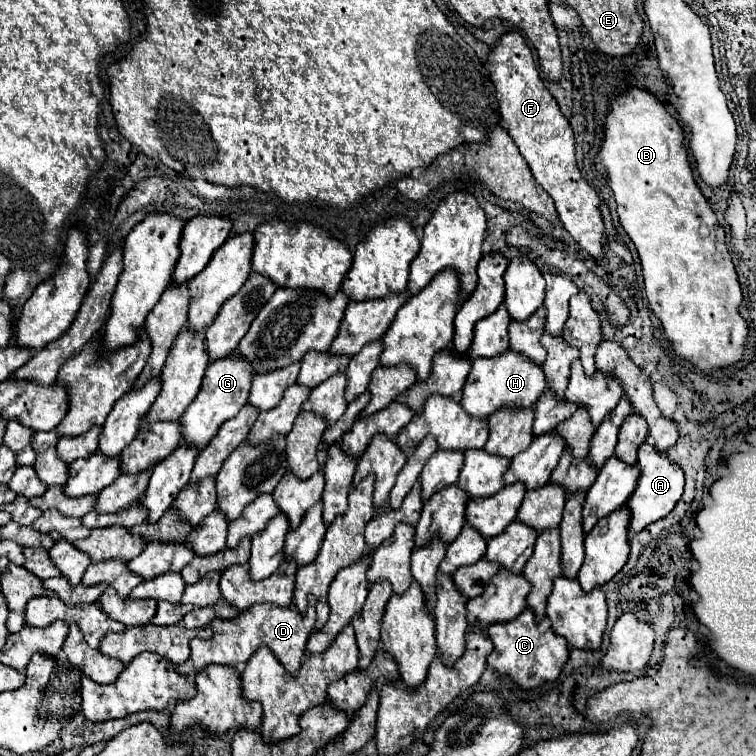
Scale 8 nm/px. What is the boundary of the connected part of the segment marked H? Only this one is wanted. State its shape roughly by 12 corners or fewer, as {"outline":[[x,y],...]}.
{"outline":[[473,359],[461,393],[469,417],[529,409],[547,389],[531,359]]}

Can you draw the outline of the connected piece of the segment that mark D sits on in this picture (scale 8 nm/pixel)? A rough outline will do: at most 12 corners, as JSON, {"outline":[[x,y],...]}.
{"outline":[[271,603],[231,621],[215,619],[211,639],[191,639],[197,671],[221,663],[243,671],[261,645],[297,675],[315,625]]}

